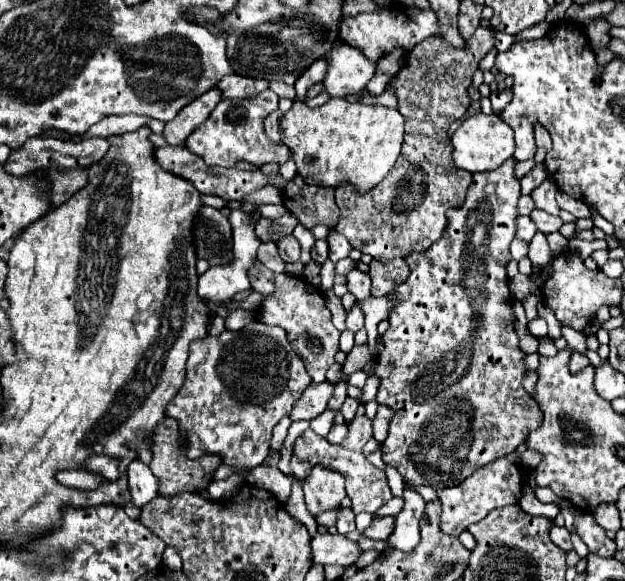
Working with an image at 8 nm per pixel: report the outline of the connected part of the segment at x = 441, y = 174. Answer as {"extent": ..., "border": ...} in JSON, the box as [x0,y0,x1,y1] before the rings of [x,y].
{"extent":[335,25,497,261],"border":[[[479,25],[473,37],[467,41],[467,49],[455,49],[441,37],[427,37],[411,49],[405,67],[391,79],[389,85],[397,89],[397,109],[405,115],[405,141],[395,169],[385,177],[385,181],[375,185],[365,195],[355,191],[349,183],[339,185],[335,191],[335,199],[341,209],[341,221],[335,231],[345,235],[349,243],[361,253],[369,253],[377,261],[393,261],[397,257],[407,257],[413,251],[425,251],[443,237],[447,229],[447,211],[459,209],[463,205],[473,179],[471,173],[465,173],[453,165],[453,145],[447,129],[453,121],[461,119],[469,107],[471,99],[467,95],[467,87],[471,85],[471,77],[477,71],[479,61],[489,49],[495,47],[495,33],[497,29]]]}

